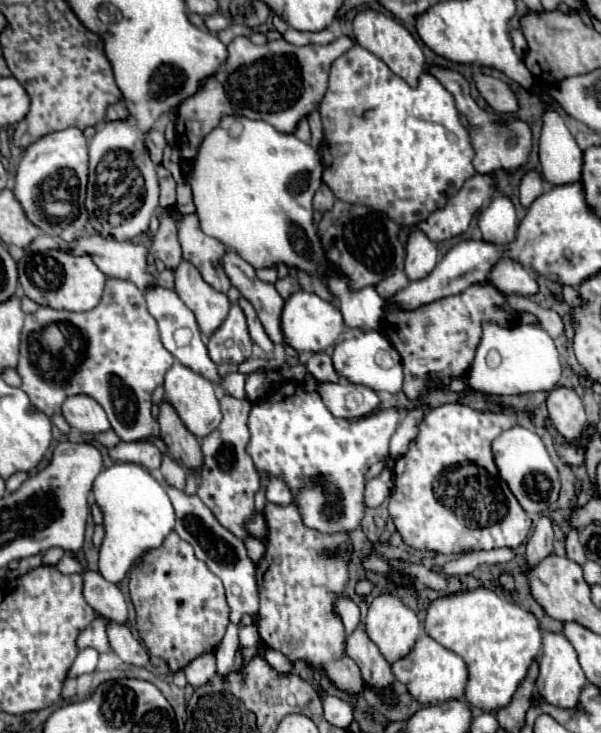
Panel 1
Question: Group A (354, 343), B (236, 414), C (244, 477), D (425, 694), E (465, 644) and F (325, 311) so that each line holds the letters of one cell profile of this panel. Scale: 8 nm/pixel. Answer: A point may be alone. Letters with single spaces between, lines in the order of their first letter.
A
B C
D
E
F

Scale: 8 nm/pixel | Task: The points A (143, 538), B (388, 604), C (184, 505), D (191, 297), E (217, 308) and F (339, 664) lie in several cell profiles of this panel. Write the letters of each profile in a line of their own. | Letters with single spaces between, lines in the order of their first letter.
A
B
C
D E
F

